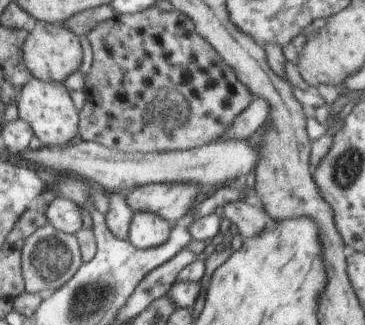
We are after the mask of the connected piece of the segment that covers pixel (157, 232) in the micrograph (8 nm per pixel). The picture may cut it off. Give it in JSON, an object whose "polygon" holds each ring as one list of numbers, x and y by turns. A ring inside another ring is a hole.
{"polygon":[[137,211,132,216,127,239,143,250,162,245,170,235,170,223,166,218,149,211]]}

